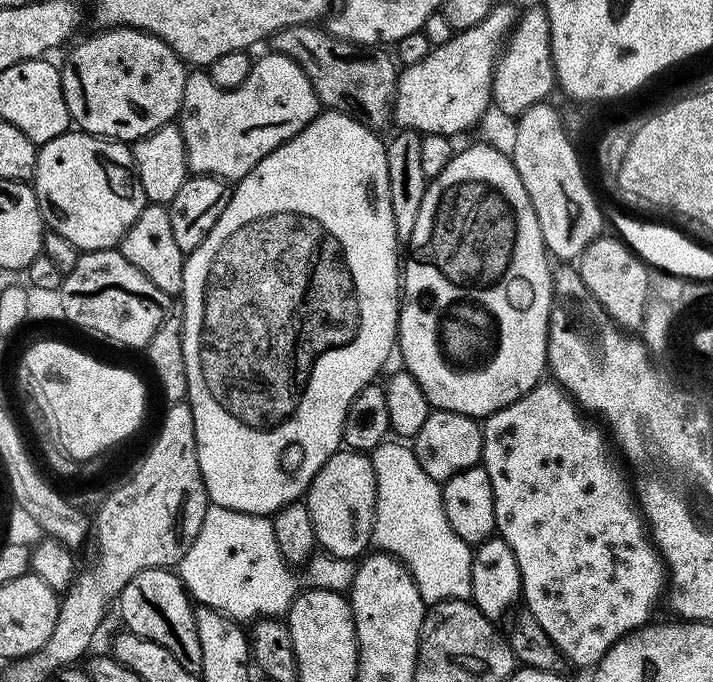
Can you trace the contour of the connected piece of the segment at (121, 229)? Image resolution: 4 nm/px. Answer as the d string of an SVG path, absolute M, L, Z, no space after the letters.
M79 130L66 131L58 138L50 138L50 142L39 145L34 187L45 225L66 238L80 252L116 248L126 230L134 226L146 203L142 182L136 176L131 147L119 140L106 140L103 136L92 136Z

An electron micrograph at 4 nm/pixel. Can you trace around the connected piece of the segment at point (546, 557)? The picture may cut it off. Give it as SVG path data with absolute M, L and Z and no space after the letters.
M541 382L535 388L531 388L529 392L522 398L518 398L510 406L506 406L502 410L498 410L494 414L490 414L483 421L482 427L484 429L484 455L482 457L482 467L486 470L486 474L490 474L490 486L494 490L494 514L496 515L496 532L499 539L504 540L510 546L510 550L514 550L514 558L518 558L518 570L520 571L520 591L522 593L523 603L526 605L527 610L537 620L538 625L541 626L545 634L549 636L550 642L557 648L559 654L565 661L568 660L588 660L587 662L594 662L604 652L610 650L610 646L614 642L618 642L620 637L628 635L636 628L643 628L645 624L653 619L652 611L656 608L656 603L660 600L660 595L665 595L666 592L666 569L664 561L660 559L660 553L656 551L656 545L652 543L649 533L646 531L646 521L638 507L637 497L628 489L628 480L624 477L624 472L615 464L614 461L608 457L608 444L605 433L595 428L592 424L584 424L585 417L582 415L581 409L577 407L571 396L555 382Z

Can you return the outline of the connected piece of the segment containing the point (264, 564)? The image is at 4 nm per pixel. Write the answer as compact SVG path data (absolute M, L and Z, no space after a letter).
M212 504L206 510L206 518L202 518L202 530L198 530L190 550L186 550L178 565L180 581L184 583L189 597L197 605L218 610L223 616L229 616L237 622L283 617L298 595L292 572L293 569L284 563L278 550L278 542L274 538L269 517L246 514L217 504Z

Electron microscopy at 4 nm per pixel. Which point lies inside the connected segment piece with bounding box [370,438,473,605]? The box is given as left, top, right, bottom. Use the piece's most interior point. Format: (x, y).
(411, 525)

